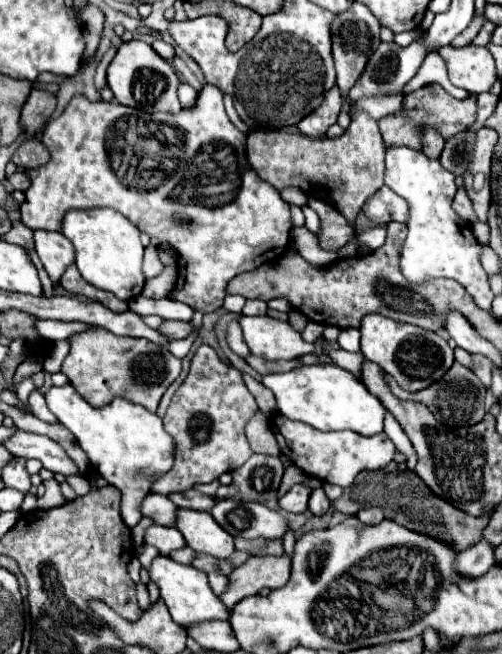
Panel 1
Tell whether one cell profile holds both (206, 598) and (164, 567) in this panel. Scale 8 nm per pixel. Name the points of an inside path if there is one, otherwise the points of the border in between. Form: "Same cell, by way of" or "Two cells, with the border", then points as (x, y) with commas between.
Same cell, by way of (181, 591)

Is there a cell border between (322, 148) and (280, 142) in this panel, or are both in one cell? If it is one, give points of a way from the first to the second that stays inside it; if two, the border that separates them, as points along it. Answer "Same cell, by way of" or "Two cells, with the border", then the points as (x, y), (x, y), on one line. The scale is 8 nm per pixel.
Same cell, by way of (301, 150)

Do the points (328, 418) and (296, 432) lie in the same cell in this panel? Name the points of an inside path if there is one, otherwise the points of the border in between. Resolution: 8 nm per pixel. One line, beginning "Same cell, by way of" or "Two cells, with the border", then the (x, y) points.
Two cells, with the border (279, 414), (292, 421), (301, 421), (311, 425), (314, 429), (323, 432), (350, 430), (366, 437), (373, 437), (378, 435), (378, 433), (384, 432)

